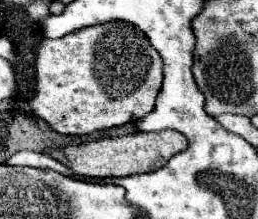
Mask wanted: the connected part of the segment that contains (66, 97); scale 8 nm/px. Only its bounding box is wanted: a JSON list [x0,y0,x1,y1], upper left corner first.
[31,20,163,136]

